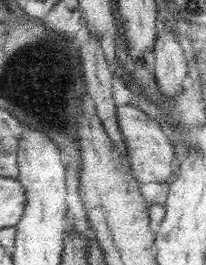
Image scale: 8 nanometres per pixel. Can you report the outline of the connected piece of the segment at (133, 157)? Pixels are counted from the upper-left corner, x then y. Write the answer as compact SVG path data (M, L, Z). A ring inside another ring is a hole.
M123 105L116 109L119 130L126 146L129 165L134 179L141 185L148 182L167 182L173 178L171 162L175 156L173 141L161 124L137 107Z

